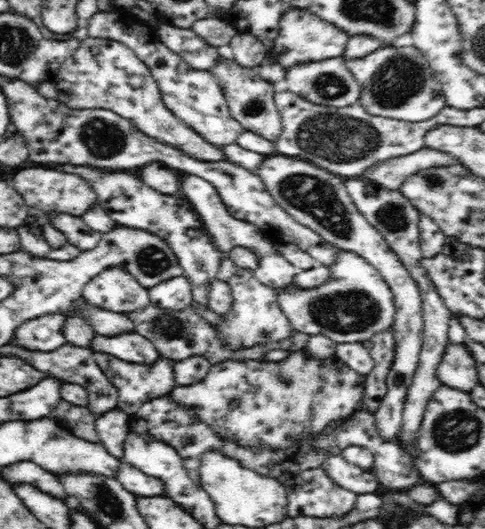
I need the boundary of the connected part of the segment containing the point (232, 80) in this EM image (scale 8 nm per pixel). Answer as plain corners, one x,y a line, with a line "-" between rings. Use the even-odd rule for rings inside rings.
220,58
209,72
221,83
220,87
223,89
231,116
239,121
246,131
253,131
275,143
281,134
282,126
274,101
274,93
279,87
260,78
251,68
238,65
234,59

